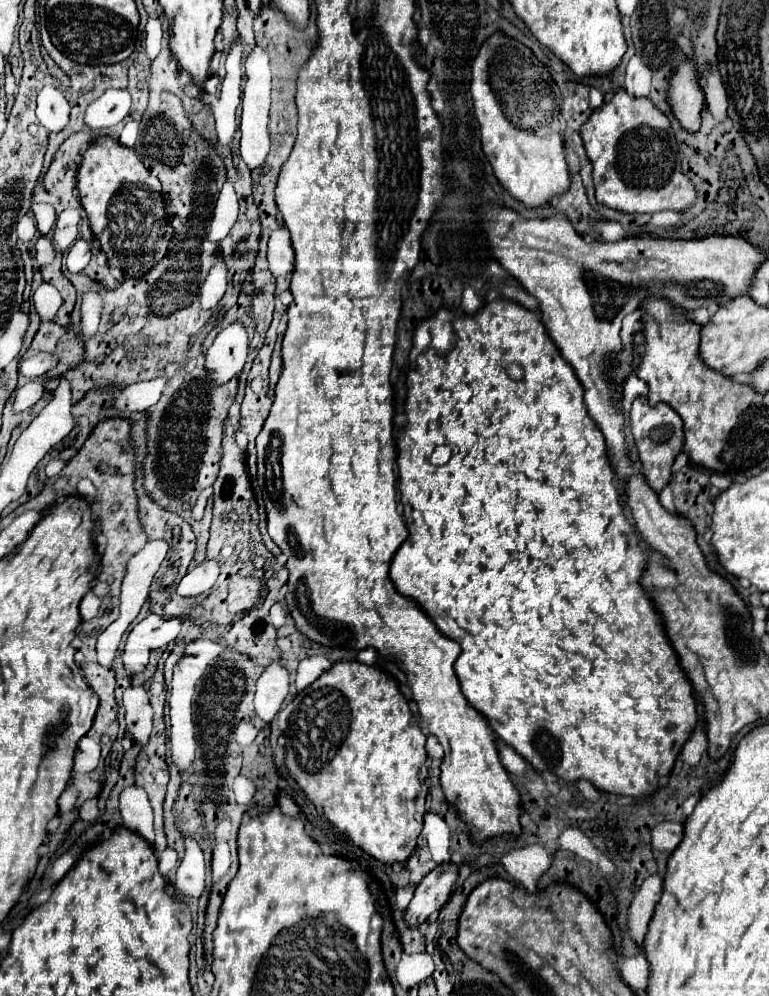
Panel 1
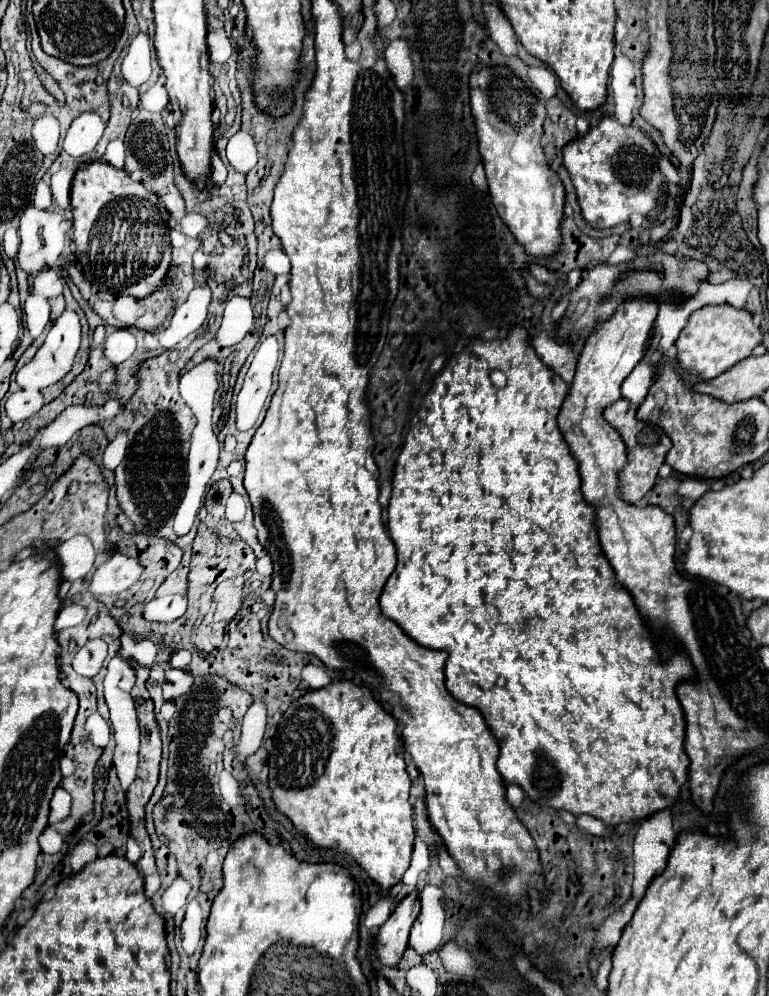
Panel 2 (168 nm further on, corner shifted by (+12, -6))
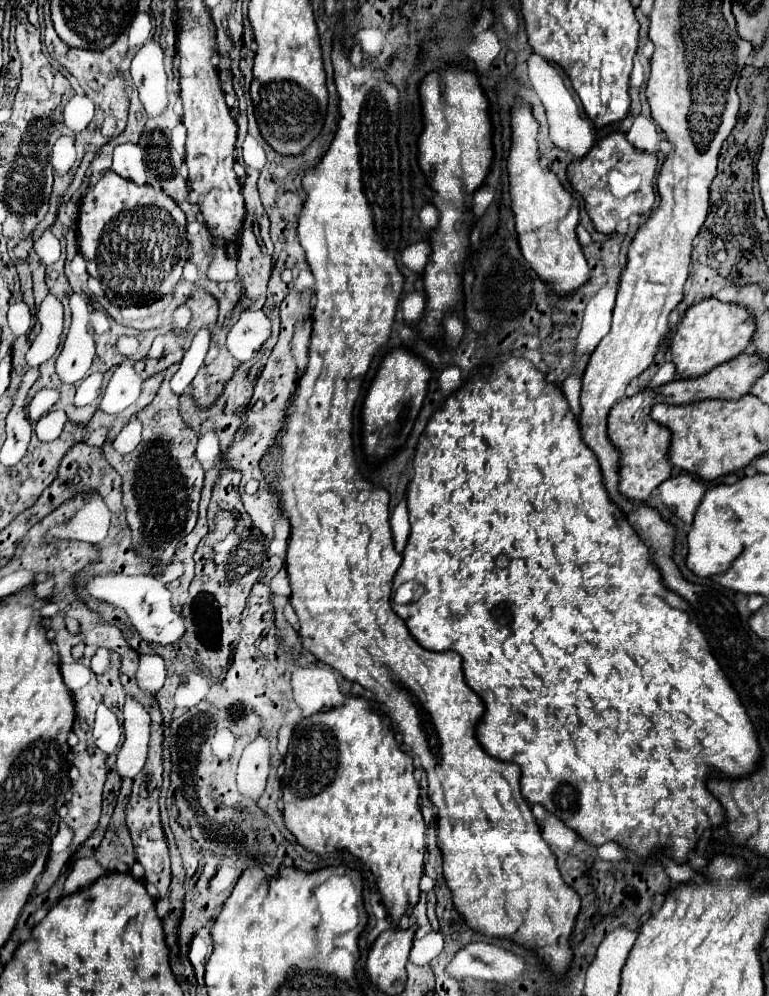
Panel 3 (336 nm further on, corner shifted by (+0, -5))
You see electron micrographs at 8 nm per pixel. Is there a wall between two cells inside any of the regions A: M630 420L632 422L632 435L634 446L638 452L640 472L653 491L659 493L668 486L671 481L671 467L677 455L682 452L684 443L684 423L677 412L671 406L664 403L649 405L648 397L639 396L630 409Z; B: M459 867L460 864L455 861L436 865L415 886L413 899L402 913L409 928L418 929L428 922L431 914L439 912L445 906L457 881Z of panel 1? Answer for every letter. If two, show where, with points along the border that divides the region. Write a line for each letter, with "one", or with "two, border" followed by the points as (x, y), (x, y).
A: one
B: one

